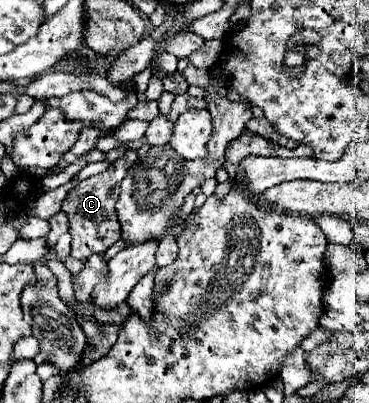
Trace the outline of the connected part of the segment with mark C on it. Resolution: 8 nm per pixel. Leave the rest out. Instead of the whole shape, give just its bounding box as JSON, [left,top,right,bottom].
[62,151,136,261]

